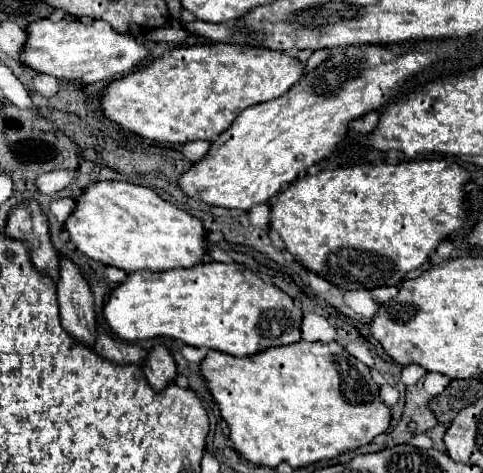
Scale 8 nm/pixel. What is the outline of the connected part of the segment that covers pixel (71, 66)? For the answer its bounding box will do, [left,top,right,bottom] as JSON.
[19,20,147,84]

